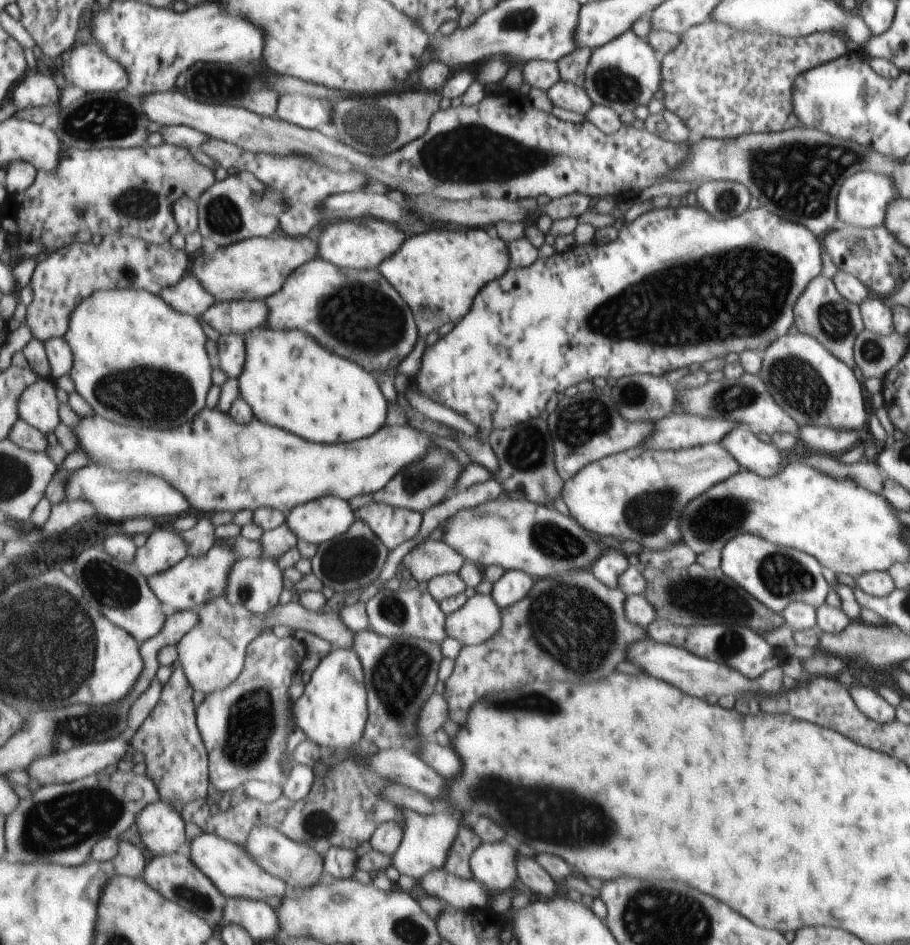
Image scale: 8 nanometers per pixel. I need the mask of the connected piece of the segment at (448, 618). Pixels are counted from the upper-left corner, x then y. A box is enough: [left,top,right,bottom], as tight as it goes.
[445,590,499,646]

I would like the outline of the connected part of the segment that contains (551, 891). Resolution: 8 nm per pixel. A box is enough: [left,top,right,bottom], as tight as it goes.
[515,855,557,900]

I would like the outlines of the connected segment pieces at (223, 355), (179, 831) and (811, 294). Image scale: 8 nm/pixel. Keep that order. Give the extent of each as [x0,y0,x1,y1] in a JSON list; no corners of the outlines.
[[219,334,247,379],[137,800,189,857],[795,275,865,364]]

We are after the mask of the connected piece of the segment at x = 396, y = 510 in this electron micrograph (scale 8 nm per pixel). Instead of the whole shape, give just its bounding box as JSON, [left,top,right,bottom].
[354,501,421,551]

